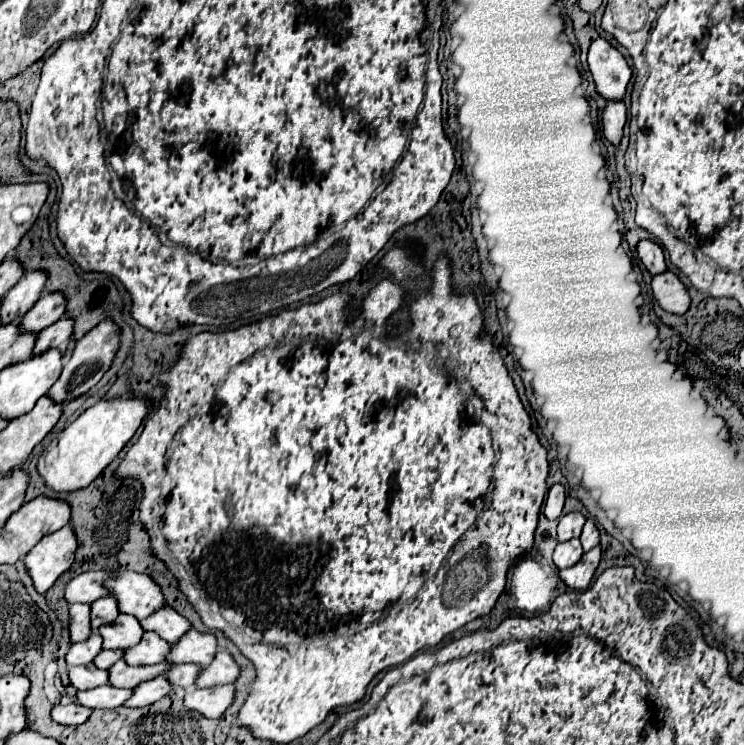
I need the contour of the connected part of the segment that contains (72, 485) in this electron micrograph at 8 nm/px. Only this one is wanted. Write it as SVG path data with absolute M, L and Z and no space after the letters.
M136 396L118 400L100 400L68 424L38 458L38 474L54 492L76 492L86 488L118 456L118 452L136 434L148 412L148 402Z

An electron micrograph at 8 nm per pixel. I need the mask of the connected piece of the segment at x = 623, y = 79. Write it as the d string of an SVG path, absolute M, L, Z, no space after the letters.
M596 38L588 52L588 70L594 78L596 92L608 100L624 100L632 70L626 64L620 50L616 50L608 40Z

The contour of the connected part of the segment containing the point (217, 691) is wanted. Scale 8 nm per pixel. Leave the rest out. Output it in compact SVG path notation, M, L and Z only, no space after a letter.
M212 686L212 688L196 688L188 690L184 696L184 706L190 710L200 712L206 718L220 718L226 708L232 704L234 686Z

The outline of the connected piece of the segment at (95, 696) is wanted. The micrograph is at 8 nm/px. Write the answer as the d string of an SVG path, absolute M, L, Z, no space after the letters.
M106 684L102 688L76 692L76 702L80 706L90 708L90 710L94 710L94 708L118 708L124 700L130 698L130 694L132 694L132 690L112 688L110 684Z

